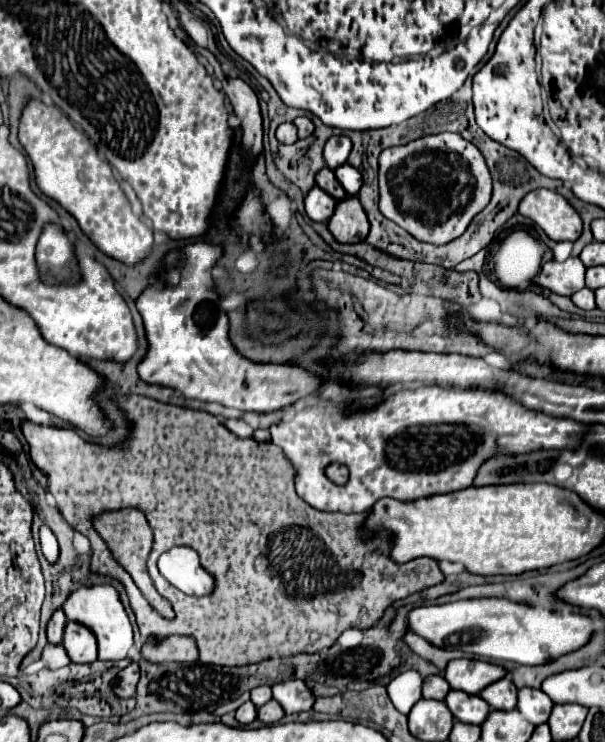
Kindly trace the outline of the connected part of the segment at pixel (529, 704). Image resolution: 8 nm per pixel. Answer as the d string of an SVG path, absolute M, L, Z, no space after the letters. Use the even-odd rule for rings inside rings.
M521 688L519 690L519 702L517 710L535 726L549 720L549 714L553 710L553 700L537 688Z

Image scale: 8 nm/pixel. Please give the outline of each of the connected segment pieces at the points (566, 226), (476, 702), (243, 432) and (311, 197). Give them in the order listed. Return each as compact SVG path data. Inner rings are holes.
M553 190L529 192L521 204L519 214L533 220L551 240L575 242L581 236L581 218L573 206Z
M451 690L445 698L445 704L451 710L451 714L465 724L481 724L491 710L483 698L463 694L461 690Z
M228 419L223 424L239 438L253 438L253 428L247 426L242 419Z
M313 186L307 196L305 196L305 210L307 210L307 216L315 222L327 222L335 210L335 200L321 188Z

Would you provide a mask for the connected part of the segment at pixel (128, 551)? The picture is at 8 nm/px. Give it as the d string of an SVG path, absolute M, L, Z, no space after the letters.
M121 508L121 510L107 510L93 518L93 528L99 532L99 536L107 542L109 550L113 552L113 558L127 570L127 574L133 578L135 586L141 590L145 600L163 616L163 618L175 618L171 604L155 590L153 580L147 574L147 558L151 554L153 546L153 530L147 524L147 518L137 508Z

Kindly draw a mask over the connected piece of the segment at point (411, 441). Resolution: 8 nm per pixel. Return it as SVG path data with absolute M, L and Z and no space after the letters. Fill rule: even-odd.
M497 386L399 388L369 414L345 416L343 412L345 402L319 400L317 406L297 412L295 420L279 422L269 428L271 442L281 446L297 468L297 494L321 512L365 512L381 498L413 502L435 494L457 492L473 486L479 466L493 456L523 456L537 450L565 448L577 450L587 434L585 424L525 408L503 390L497 390ZM331 462L339 462L349 468L349 482L345 486L337 486L325 478L325 466Z

